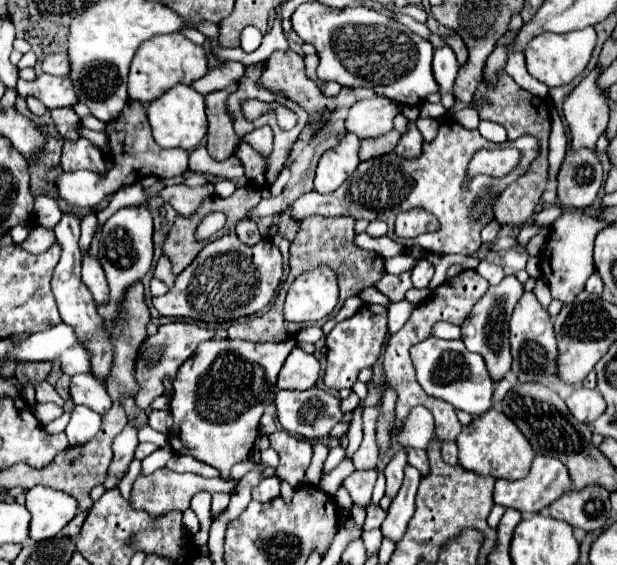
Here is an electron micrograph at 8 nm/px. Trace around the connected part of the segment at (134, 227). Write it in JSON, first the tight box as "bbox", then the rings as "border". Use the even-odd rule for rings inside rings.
{"bbox":[98,205,152,323],"border":[[[144,205],[120,209],[102,225],[102,243],[98,243],[98,259],[110,285],[110,303],[98,307],[98,313],[106,321],[116,323],[120,315],[122,295],[132,283],[140,281],[152,265],[152,215]]]}

